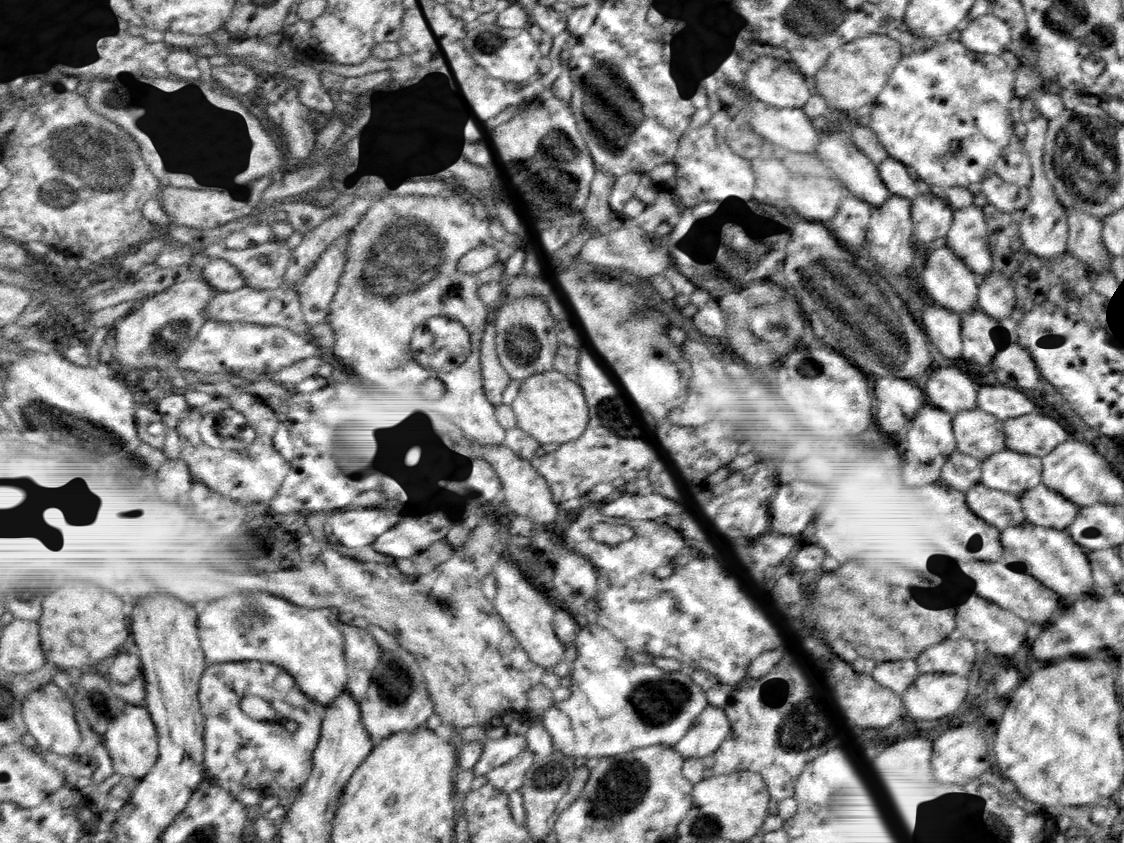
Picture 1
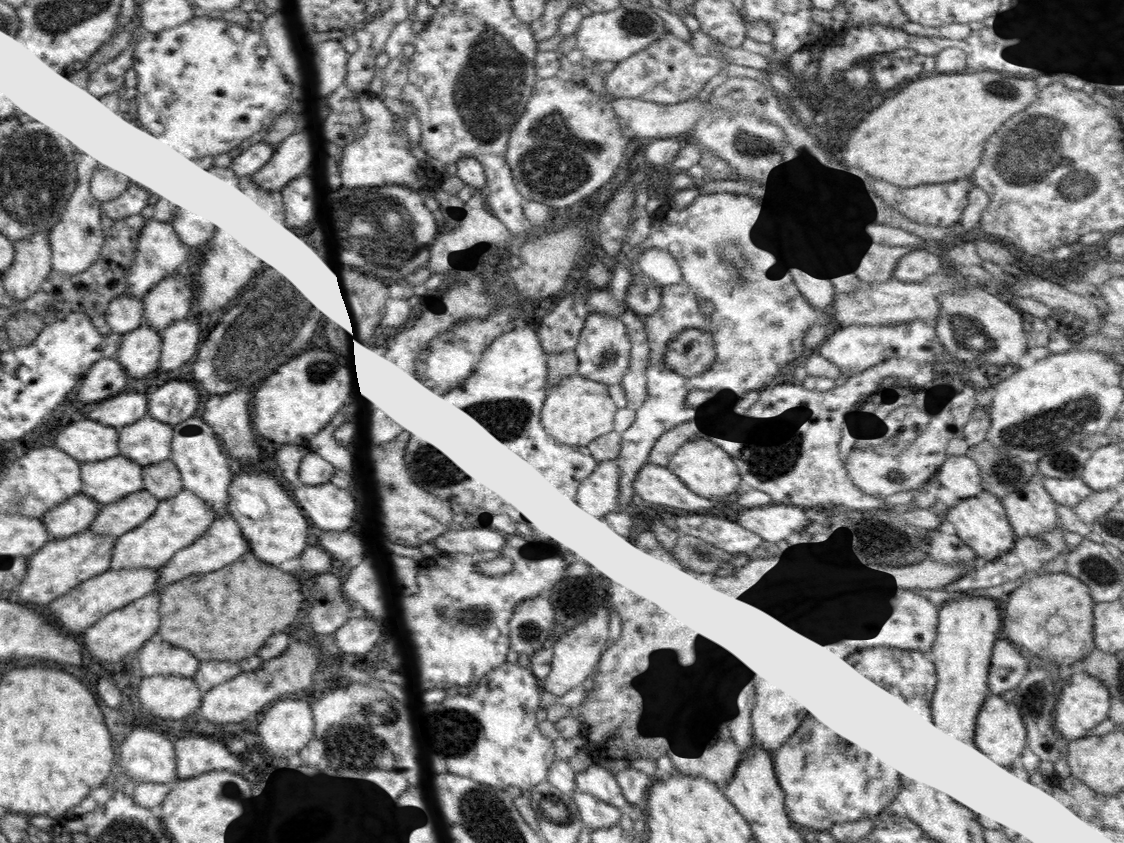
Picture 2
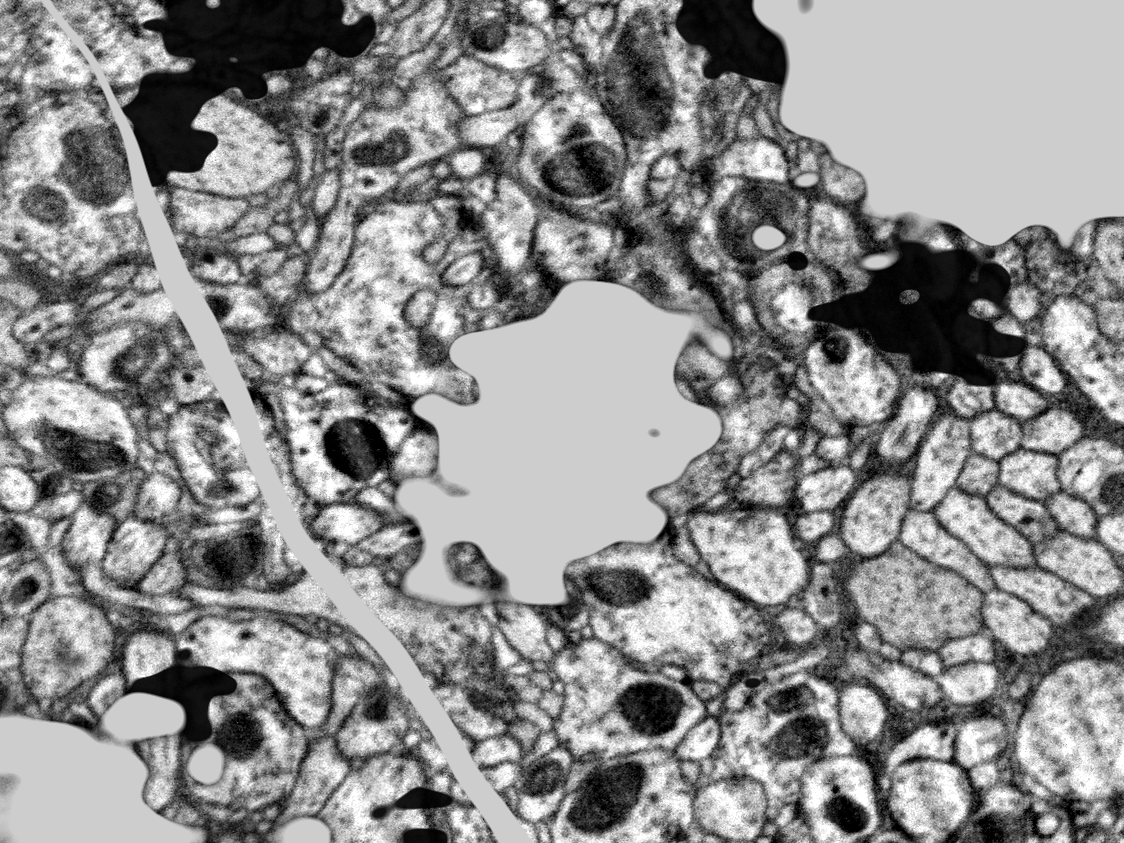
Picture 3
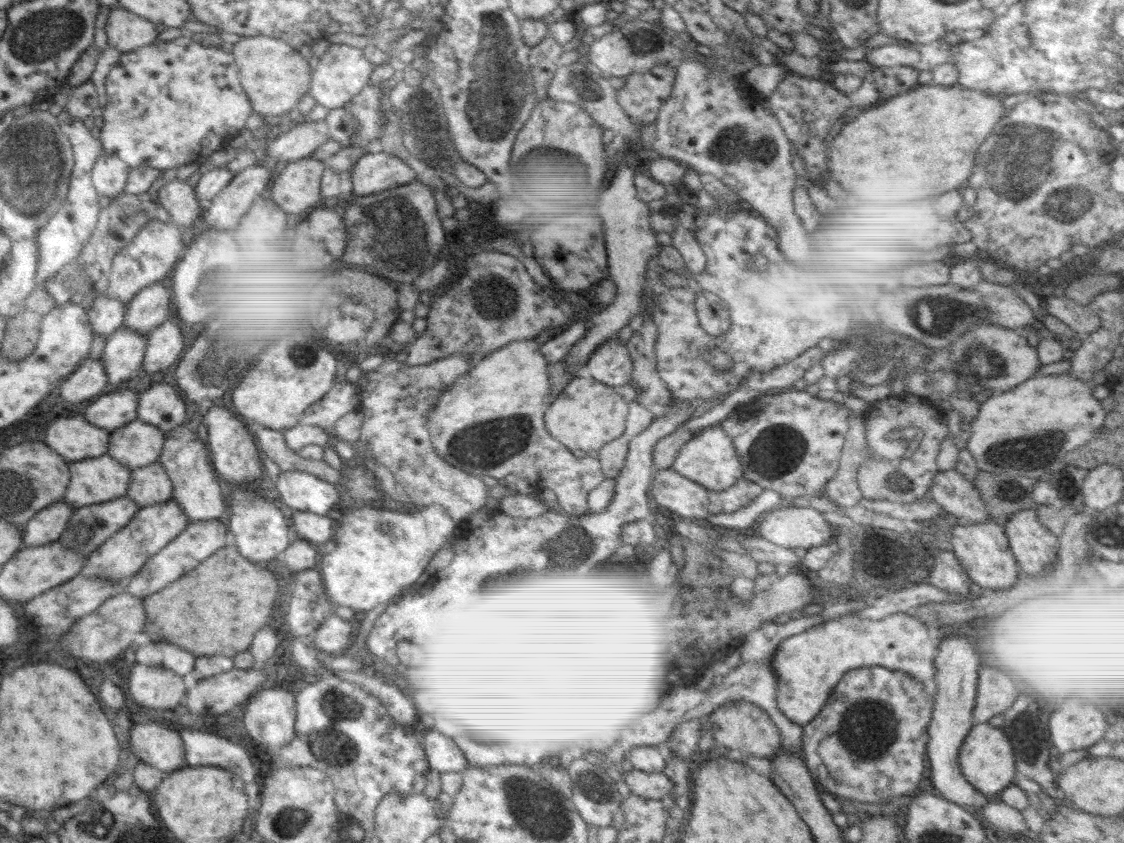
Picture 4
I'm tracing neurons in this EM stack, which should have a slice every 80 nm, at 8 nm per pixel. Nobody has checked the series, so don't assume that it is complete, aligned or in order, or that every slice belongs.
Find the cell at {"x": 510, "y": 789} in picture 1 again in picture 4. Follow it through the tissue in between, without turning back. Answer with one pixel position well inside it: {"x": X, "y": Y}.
{"x": 646, "y": 785}

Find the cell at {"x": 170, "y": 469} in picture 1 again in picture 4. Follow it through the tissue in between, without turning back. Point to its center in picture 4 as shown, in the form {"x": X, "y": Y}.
{"x": 957, "y": 496}

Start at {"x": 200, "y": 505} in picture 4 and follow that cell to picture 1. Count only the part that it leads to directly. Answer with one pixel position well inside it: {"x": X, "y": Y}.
{"x": 929, "y": 442}

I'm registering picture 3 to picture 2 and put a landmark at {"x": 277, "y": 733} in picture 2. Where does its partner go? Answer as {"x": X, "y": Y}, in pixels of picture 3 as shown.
{"x": 868, "y": 719}

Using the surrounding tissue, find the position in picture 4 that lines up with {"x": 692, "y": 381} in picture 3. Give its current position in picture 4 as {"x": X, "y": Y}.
{"x": 451, "y": 392}

